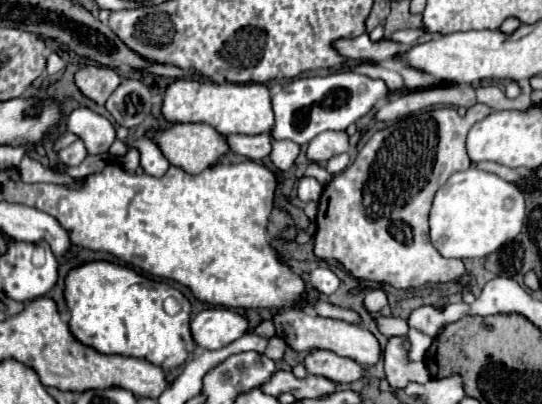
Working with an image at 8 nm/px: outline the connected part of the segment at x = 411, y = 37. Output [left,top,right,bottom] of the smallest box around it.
[382,28,427,46]

